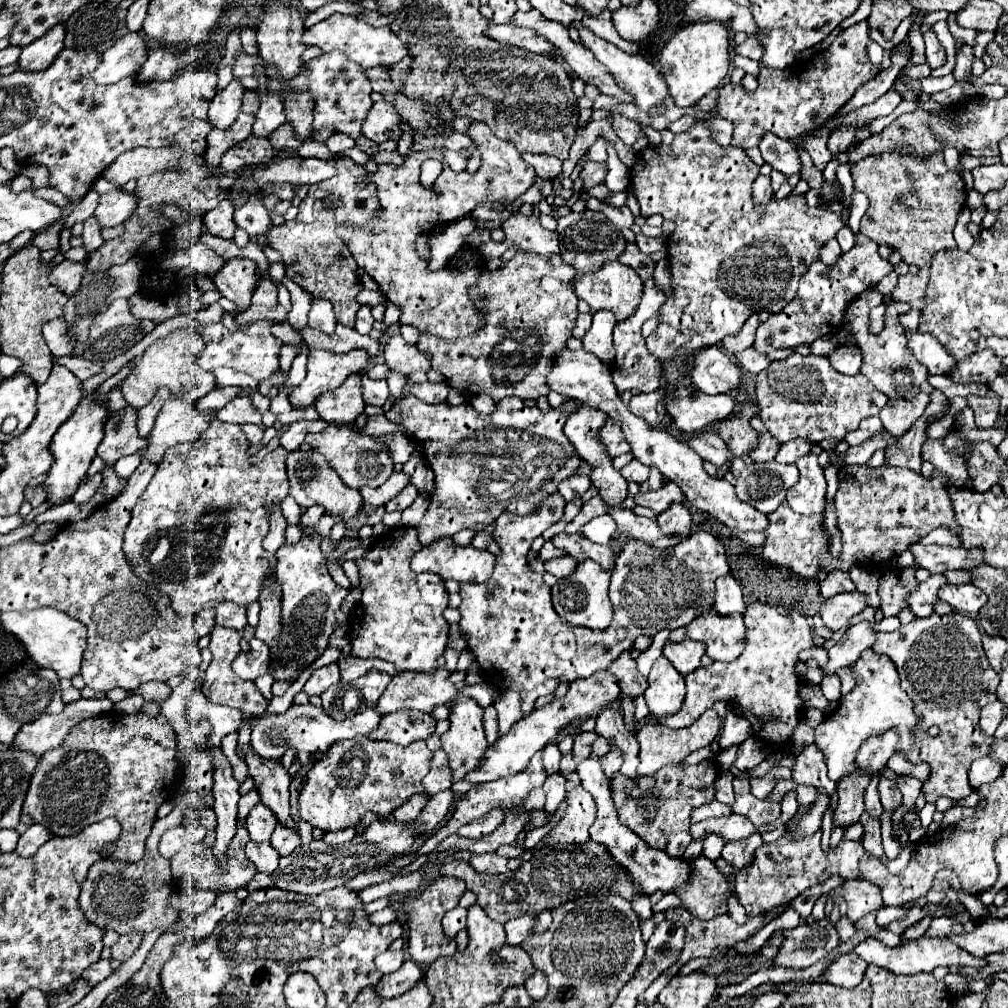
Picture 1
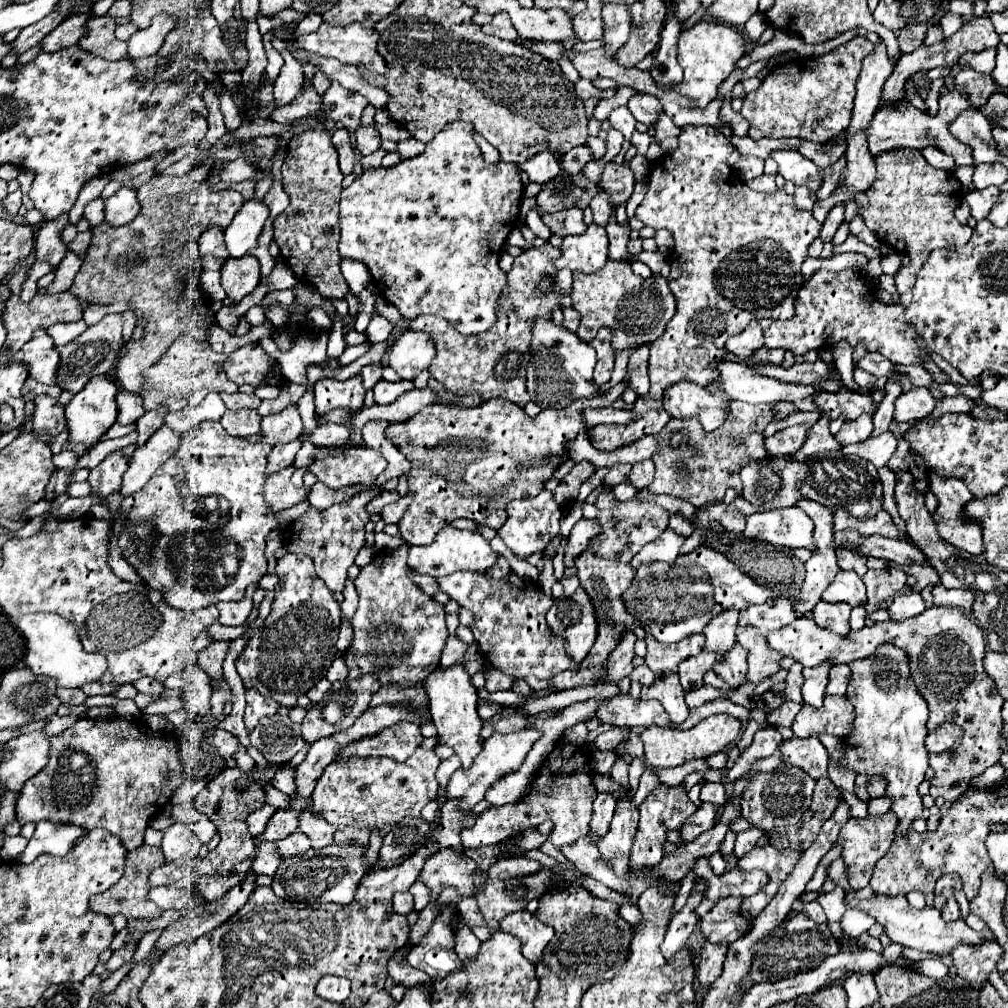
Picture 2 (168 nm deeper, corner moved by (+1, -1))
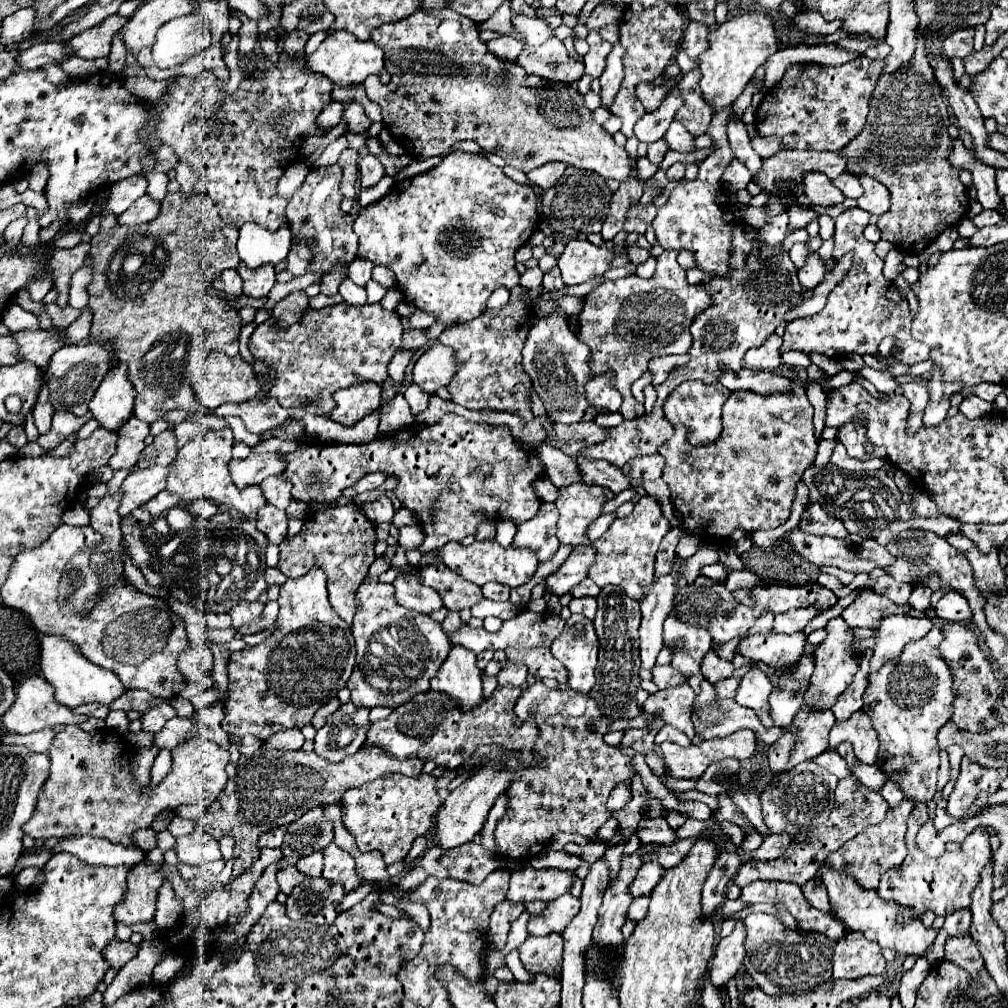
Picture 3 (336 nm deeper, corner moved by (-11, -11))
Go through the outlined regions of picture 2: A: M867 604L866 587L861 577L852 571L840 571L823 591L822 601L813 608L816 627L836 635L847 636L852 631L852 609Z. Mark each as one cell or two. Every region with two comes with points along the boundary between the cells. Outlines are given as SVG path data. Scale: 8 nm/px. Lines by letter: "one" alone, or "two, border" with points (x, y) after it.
A: two, border (822, 601), (830, 603), (844, 602), (852, 608)

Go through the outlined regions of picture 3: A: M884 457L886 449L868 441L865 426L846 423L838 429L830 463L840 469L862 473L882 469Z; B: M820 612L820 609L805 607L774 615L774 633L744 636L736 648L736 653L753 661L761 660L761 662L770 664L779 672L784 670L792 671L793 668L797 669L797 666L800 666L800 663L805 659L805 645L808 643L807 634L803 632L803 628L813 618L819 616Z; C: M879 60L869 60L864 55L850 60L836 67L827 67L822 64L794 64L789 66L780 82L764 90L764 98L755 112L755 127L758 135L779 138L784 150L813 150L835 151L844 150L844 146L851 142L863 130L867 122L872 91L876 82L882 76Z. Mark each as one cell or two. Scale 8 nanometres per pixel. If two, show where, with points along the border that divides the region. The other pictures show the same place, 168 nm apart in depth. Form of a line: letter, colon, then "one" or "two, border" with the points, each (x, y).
A: two, border (836, 440), (838, 439), (854, 458), (882, 459)
B: two, border (802, 630), (788, 634), (783, 632), (774, 633)
C: one

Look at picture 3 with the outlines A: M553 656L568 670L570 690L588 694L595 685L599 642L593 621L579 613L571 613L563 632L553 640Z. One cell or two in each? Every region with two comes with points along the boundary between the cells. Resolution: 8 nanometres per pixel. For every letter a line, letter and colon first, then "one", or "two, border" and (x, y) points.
A: one

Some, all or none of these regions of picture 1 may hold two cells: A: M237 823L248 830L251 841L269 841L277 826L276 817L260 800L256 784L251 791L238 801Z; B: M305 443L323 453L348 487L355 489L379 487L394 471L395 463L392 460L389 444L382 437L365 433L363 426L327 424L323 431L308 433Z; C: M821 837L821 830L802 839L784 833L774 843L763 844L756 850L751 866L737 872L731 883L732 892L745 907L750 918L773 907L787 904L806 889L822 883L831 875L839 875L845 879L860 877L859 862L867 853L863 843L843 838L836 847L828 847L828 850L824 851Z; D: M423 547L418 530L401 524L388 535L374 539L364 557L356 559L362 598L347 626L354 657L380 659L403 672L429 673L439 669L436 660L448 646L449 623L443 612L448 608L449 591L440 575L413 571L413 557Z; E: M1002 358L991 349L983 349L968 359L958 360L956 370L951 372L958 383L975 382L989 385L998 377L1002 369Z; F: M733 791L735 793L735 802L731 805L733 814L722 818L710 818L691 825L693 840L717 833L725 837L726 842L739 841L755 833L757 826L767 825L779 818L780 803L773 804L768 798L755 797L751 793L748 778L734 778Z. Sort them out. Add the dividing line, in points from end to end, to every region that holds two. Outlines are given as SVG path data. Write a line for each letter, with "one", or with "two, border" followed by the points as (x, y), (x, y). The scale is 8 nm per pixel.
A: two, border (260, 802), (247, 815), (245, 826)
B: one
C: one
D: one
E: one
F: two, border (732, 814), (747, 816), (757, 825)

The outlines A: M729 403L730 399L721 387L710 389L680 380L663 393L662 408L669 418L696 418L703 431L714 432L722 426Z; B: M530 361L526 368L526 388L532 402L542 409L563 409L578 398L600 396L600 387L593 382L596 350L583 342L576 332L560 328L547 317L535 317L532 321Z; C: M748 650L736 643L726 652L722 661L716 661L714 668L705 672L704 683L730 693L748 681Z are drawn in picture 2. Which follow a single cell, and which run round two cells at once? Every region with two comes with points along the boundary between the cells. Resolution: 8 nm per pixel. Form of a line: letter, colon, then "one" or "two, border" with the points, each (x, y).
A: one
B: one
C: two, border (712, 668), (726, 683), (734, 688)

